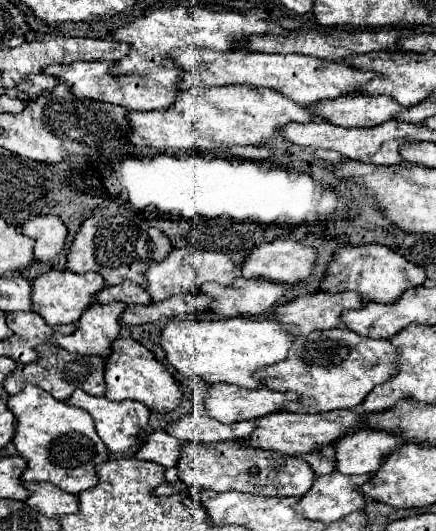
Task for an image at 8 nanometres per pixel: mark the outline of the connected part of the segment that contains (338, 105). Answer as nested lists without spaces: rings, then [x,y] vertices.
[[[348,94],[336,100],[324,100],[320,104],[314,104],[312,110],[330,124],[346,128],[372,128],[396,118],[396,114],[408,108],[404,108],[394,98],[388,96]]]

